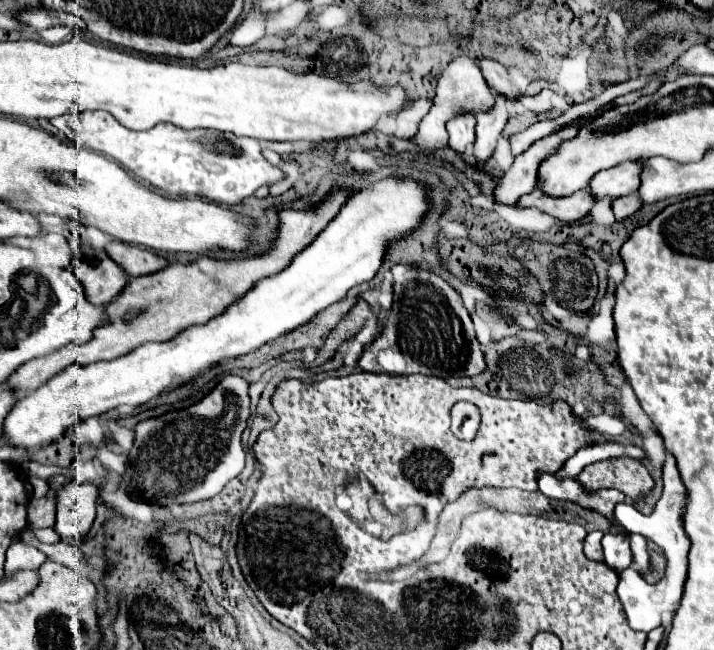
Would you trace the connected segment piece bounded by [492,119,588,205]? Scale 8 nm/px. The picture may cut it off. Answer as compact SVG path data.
M588 119L580 121L578 125L572 125L564 131L558 131L550 137L544 137L544 139L538 139L534 141L524 153L520 153L518 157L514 157L514 163L512 167L498 179L496 187L494 187L494 203L496 205L516 205L516 201L520 199L520 195L524 193L530 193L536 185L536 175L538 175L538 165L540 161L550 155L558 143L562 139L570 139L576 135L578 127L582 123L586 123Z

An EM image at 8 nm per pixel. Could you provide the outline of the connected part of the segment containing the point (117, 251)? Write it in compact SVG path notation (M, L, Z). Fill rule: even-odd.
M110 241L104 245L104 251L112 255L112 259L130 275L144 275L144 273L154 273L166 267L166 259L158 257L150 249L138 247L138 245L128 245L122 241Z

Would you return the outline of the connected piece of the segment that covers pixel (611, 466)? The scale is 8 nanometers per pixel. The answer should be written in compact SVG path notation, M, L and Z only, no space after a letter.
M612 457L586 465L578 475L578 481L586 493L598 489L618 489L632 503L644 499L654 487L654 479L650 477L644 463L632 457Z

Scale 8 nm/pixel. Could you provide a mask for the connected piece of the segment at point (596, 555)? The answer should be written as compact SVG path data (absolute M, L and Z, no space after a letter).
M594 531L586 537L586 541L584 541L586 557L590 557L594 561L604 561L604 551L602 551L602 543L600 543L602 537L604 537L602 531Z

